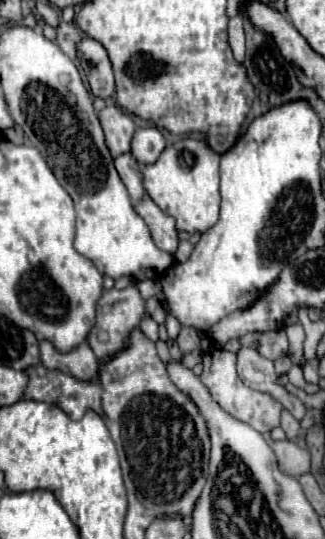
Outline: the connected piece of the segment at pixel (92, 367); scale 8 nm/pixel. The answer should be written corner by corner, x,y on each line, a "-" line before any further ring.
49,340
39,342
41,362
49,370
63,370
69,374
75,374
75,378
91,378
91,374
97,374
99,362
93,350
87,342
81,342
71,352
59,352
55,346
51,346

